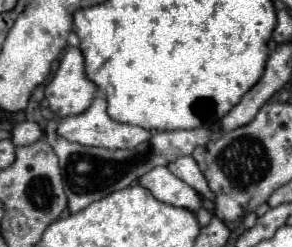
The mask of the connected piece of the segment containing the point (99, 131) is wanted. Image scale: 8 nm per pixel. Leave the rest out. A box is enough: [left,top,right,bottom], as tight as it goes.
[58,95,150,149]

